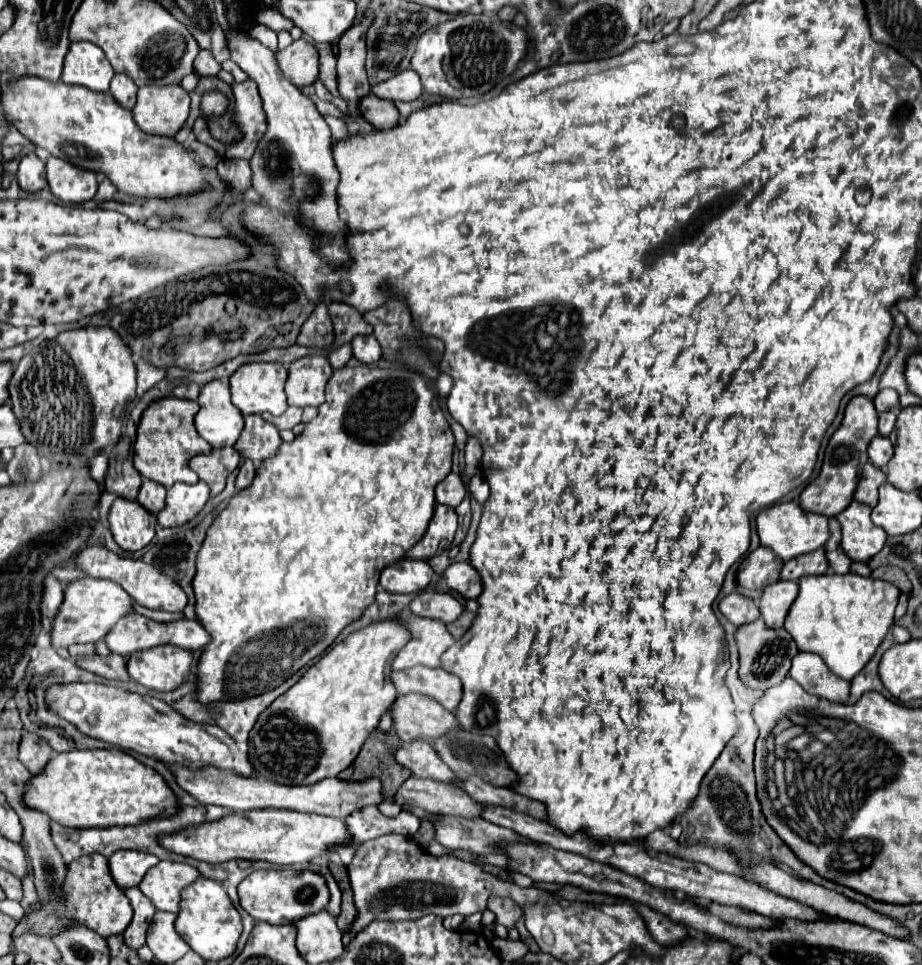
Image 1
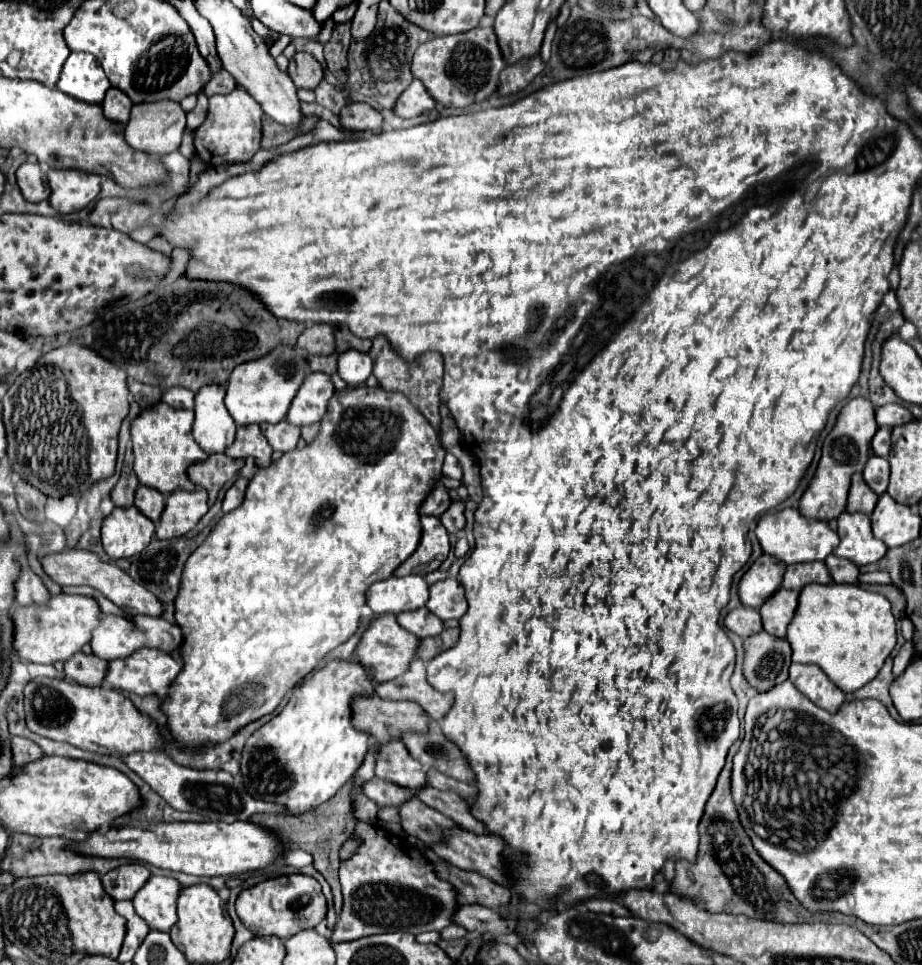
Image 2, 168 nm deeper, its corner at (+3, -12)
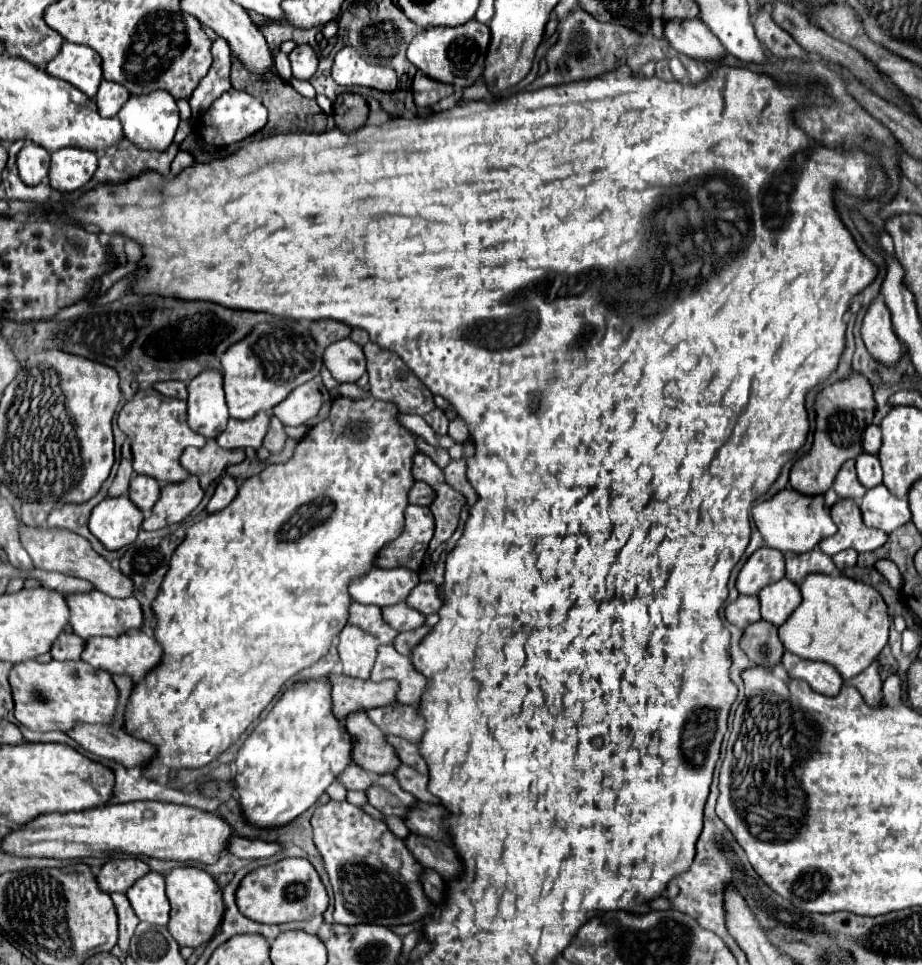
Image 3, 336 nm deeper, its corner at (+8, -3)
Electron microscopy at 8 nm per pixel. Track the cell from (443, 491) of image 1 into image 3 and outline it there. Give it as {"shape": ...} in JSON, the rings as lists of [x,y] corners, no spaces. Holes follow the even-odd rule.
{"shape":[[[416,481],[408,493],[408,501],[412,505],[422,505],[422,507],[428,507],[434,499],[434,491],[430,489],[430,485],[422,483],[422,481]]]}

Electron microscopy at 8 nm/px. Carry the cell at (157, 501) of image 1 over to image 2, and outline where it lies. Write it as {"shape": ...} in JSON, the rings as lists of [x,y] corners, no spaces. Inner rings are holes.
{"shape":[[[139,486],[135,492],[135,506],[155,524],[159,522],[159,516],[163,512],[165,506],[165,498],[161,492],[157,492],[155,488],[147,488],[147,486]]]}

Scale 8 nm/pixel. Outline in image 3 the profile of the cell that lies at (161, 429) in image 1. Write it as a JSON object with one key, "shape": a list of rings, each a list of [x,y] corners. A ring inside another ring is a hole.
{"shape":[[[140,389],[136,395],[124,403],[118,413],[118,427],[132,441],[134,471],[140,475],[150,475],[160,483],[184,481],[188,477],[186,469],[180,465],[180,455],[188,445],[202,447],[206,439],[194,433],[186,423],[186,401],[166,397],[156,389]]]}

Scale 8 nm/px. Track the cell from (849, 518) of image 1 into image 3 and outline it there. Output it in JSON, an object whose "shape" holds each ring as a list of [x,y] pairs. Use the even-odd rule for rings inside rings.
{"shape":[[[840,499],[830,507],[830,515],[834,523],[838,525],[836,535],[824,539],[818,545],[826,555],[834,555],[842,549],[856,549],[858,553],[864,551],[874,551],[882,547],[888,539],[882,529],[870,529],[864,525],[860,507],[856,501],[850,499]]]}

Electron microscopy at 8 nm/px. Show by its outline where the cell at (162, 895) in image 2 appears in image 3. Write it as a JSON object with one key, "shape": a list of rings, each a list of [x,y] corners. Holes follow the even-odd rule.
{"shape":[[[150,871],[146,877],[138,879],[128,889],[128,899],[132,903],[134,913],[140,921],[152,923],[152,925],[166,925],[170,903],[164,893],[164,877],[160,873]]]}

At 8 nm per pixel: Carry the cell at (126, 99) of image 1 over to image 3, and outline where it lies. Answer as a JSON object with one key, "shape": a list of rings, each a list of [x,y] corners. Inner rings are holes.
{"shape":[[[102,81],[100,89],[98,89],[98,95],[96,95],[96,105],[98,105],[98,111],[102,117],[116,117],[118,111],[122,109],[122,105],[128,101],[130,93],[114,83],[114,81]]]}

